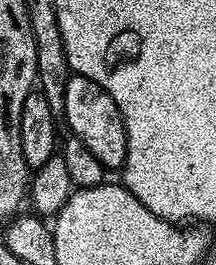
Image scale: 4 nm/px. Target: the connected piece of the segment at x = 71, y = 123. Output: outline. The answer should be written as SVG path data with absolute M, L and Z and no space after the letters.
M77 74L71 75L68 86L64 90L64 123L70 127L69 135L73 139L84 142L93 156L107 168L107 170L121 169L126 162L126 127L124 118L112 102L112 94L104 90L104 86L96 86L92 78L84 78Z

